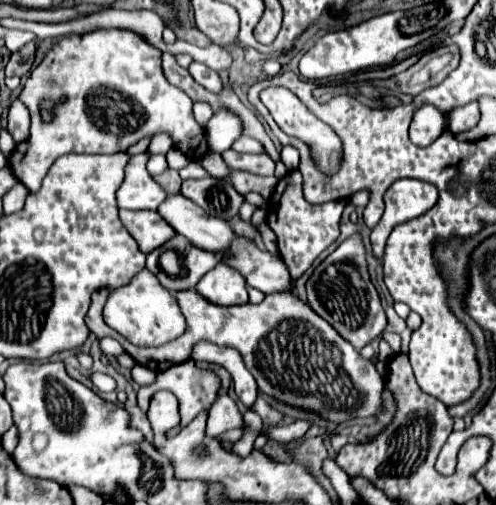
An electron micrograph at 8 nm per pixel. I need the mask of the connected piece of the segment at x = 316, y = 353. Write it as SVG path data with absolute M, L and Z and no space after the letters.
M100 289L94 293L92 297L92 305L88 309L86 315L86 325L90 329L90 333L94 333L98 339L112 335L114 339L118 339L118 343L124 347L124 351L136 359L136 363L152 369L152 371L166 371L168 367L182 363L186 359L190 359L192 353L192 345L200 339L210 341L214 345L220 347L234 347L242 359L246 369L254 375L258 389L276 399L282 401L290 407L296 409L304 409L310 413L320 415L324 421L328 423L344 423L348 419L358 419L358 417L376 417L382 411L382 393L384 393L384 379L378 375L378 371L374 369L374 363L370 363L368 359L364 359L350 343L344 341L344 337L340 333L336 333L336 329L332 329L332 325L328 321L324 321L322 317L318 317L318 313L314 313L314 309L310 309L308 303L300 301L300 297L294 291L282 291L282 293L270 293L264 297L264 301L260 305L234 305L234 307L218 307L218 305L210 305L202 295L198 295L194 289L192 291L180 291L178 297L178 305L186 317L186 331L184 335L180 335L178 339L160 345L160 347L134 347L130 341L126 341L118 331L110 329L102 317L102 307L106 303L110 289Z

